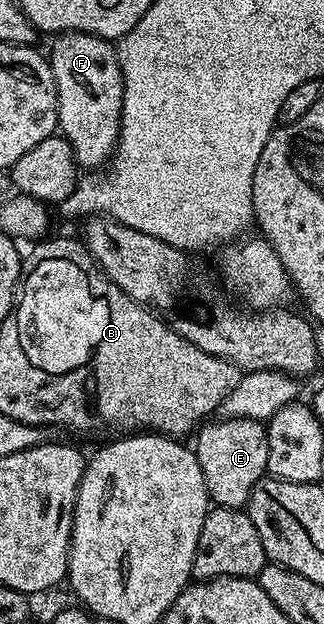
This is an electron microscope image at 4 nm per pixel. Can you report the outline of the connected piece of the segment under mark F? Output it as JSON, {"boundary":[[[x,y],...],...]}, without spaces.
{"boundary":[[[58,33],[51,38],[52,53],[47,54],[48,64],[52,66],[56,84],[56,123],[59,136],[70,143],[76,156],[77,166],[92,171],[109,160],[116,152],[116,141],[120,138],[120,116],[122,115],[122,71],[118,63],[116,45],[89,33]]]}

